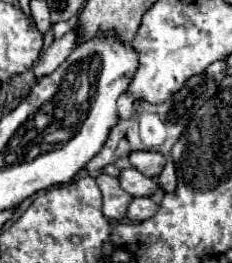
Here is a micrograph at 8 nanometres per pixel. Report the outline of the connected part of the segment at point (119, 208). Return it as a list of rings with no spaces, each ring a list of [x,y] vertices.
[[[100,173],[96,177],[96,183],[104,195],[104,203],[102,203],[102,213],[106,215],[108,221],[122,221],[126,215],[126,209],[132,201],[132,195],[126,193],[118,181],[118,177]]]

